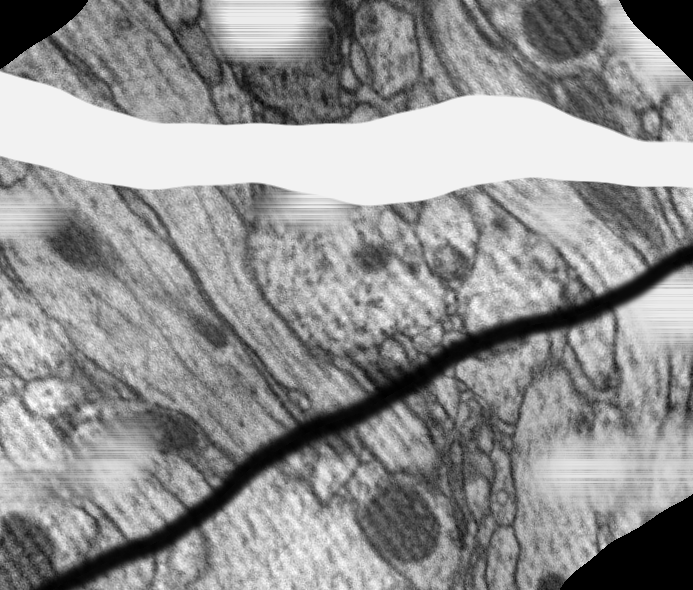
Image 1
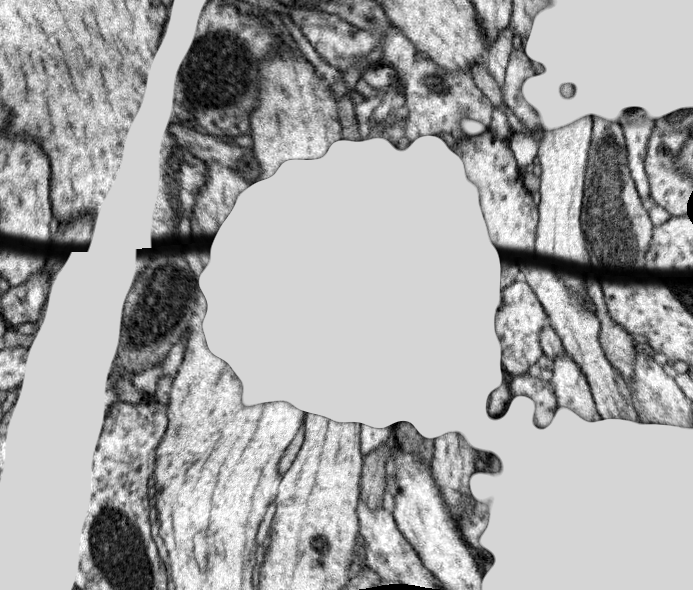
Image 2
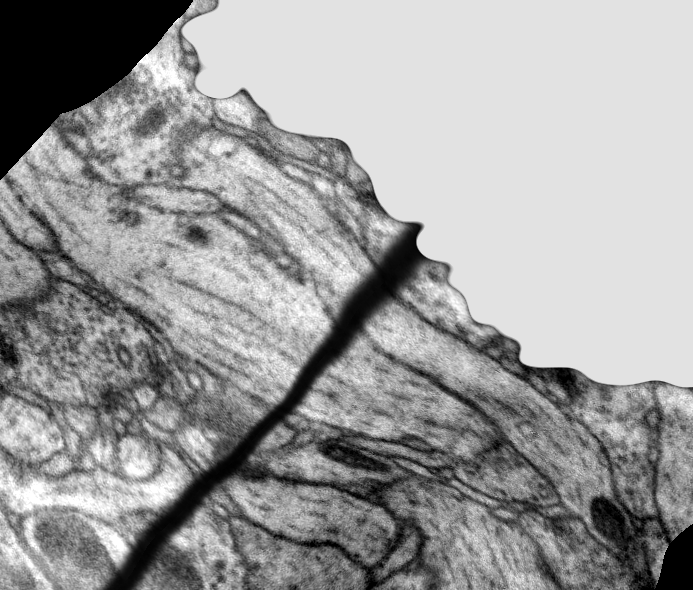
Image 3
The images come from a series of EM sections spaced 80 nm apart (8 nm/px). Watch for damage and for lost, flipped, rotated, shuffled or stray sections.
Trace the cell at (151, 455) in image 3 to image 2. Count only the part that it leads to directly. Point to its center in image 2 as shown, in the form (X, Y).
(10, 368)

